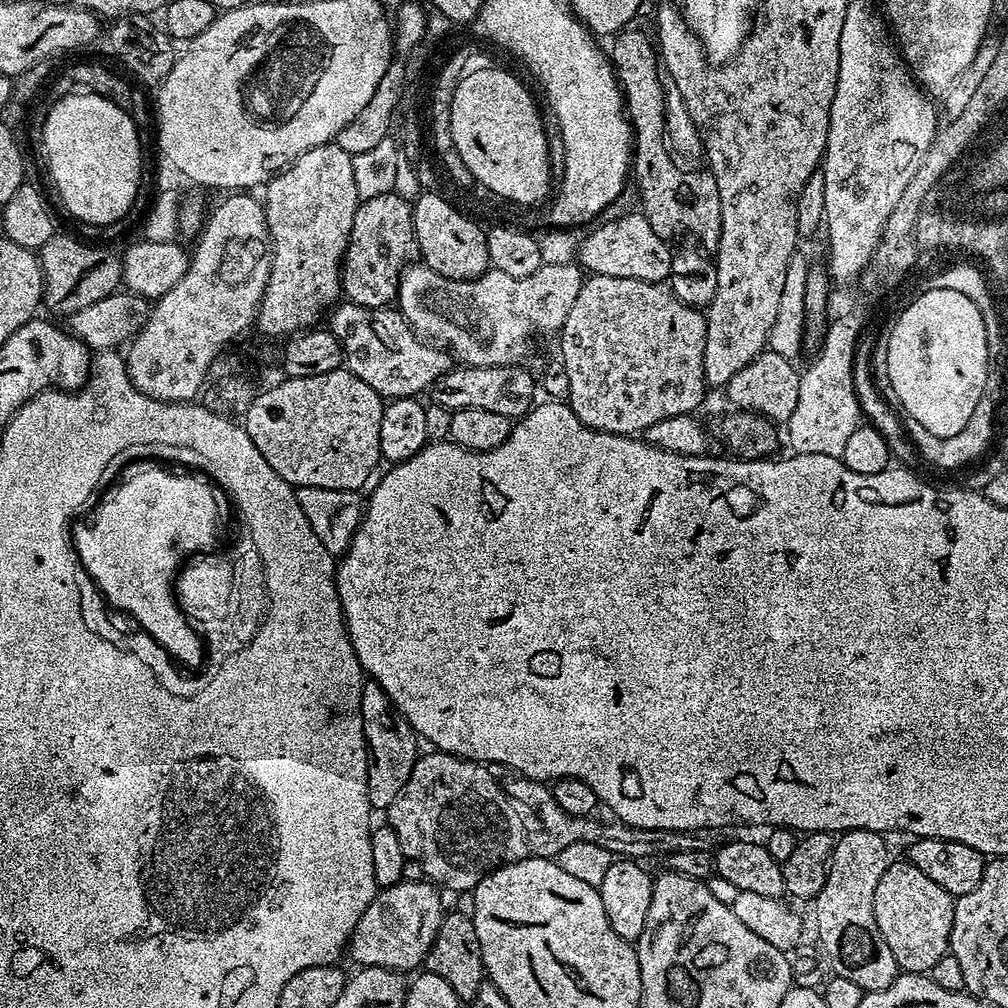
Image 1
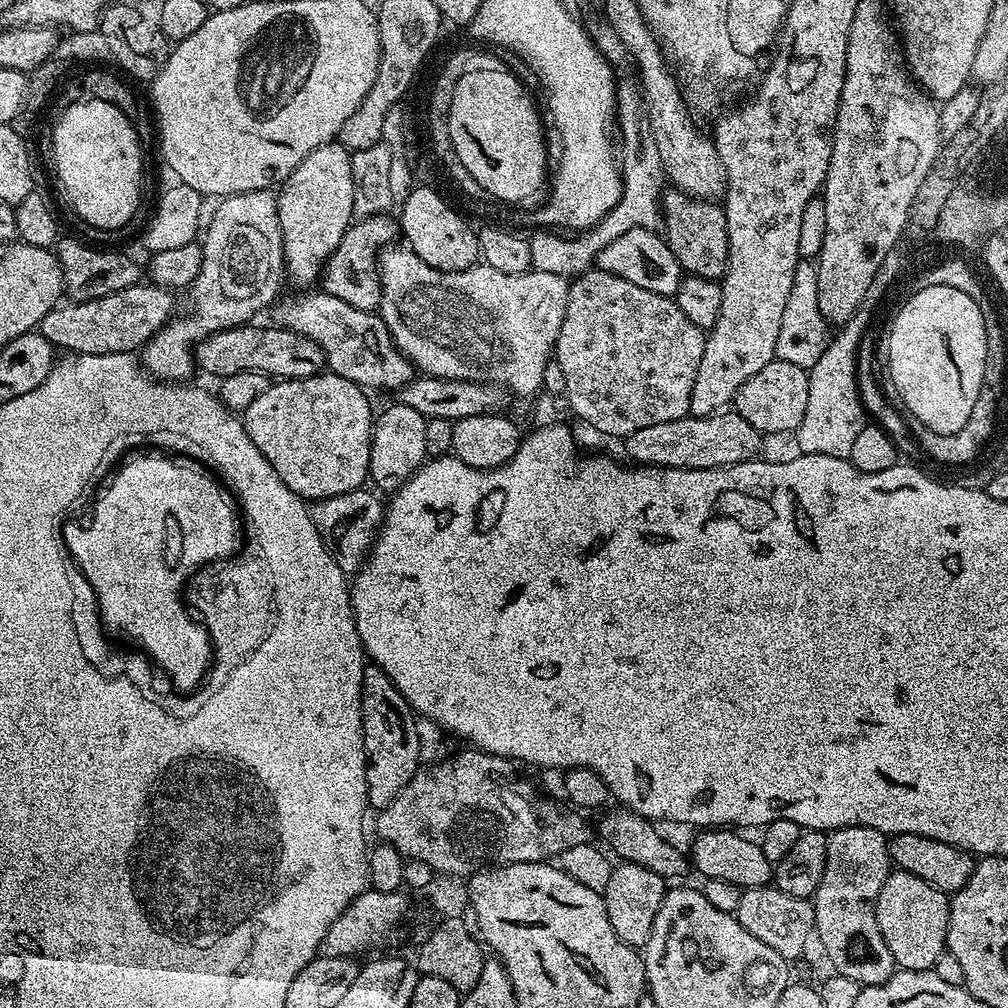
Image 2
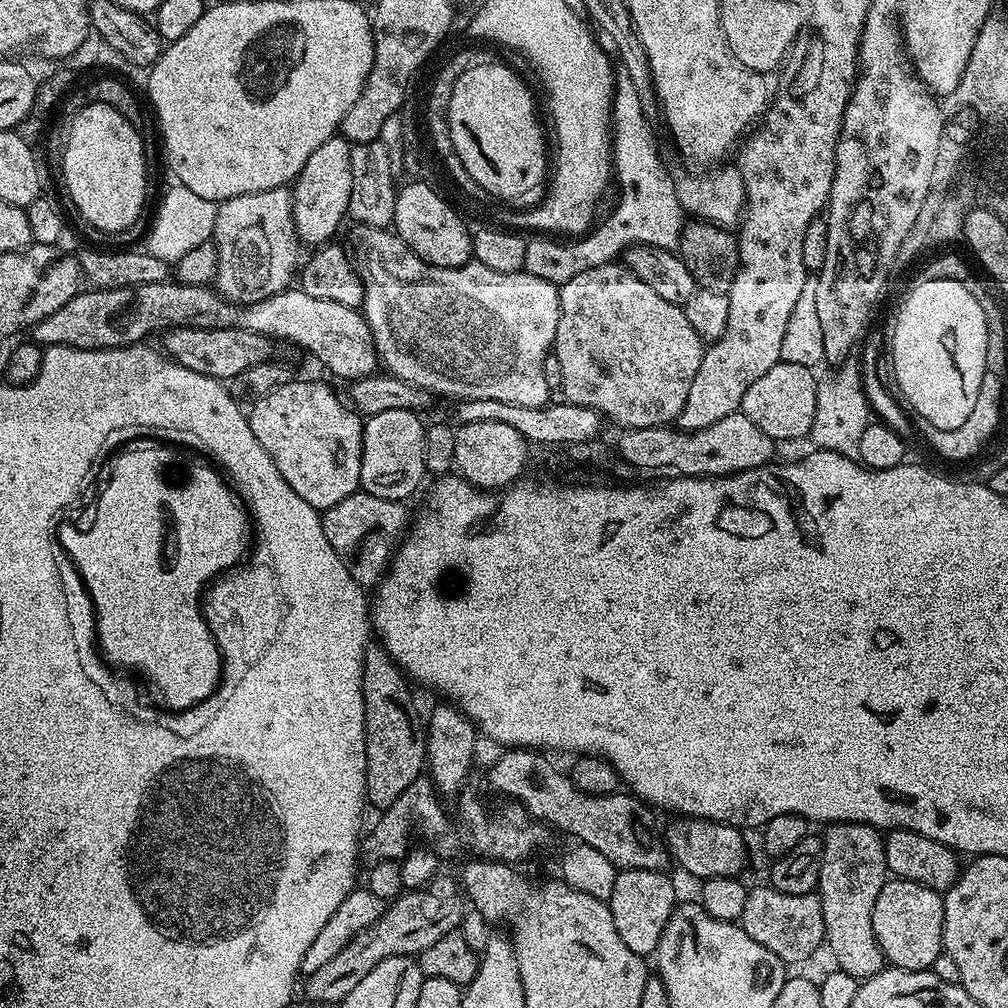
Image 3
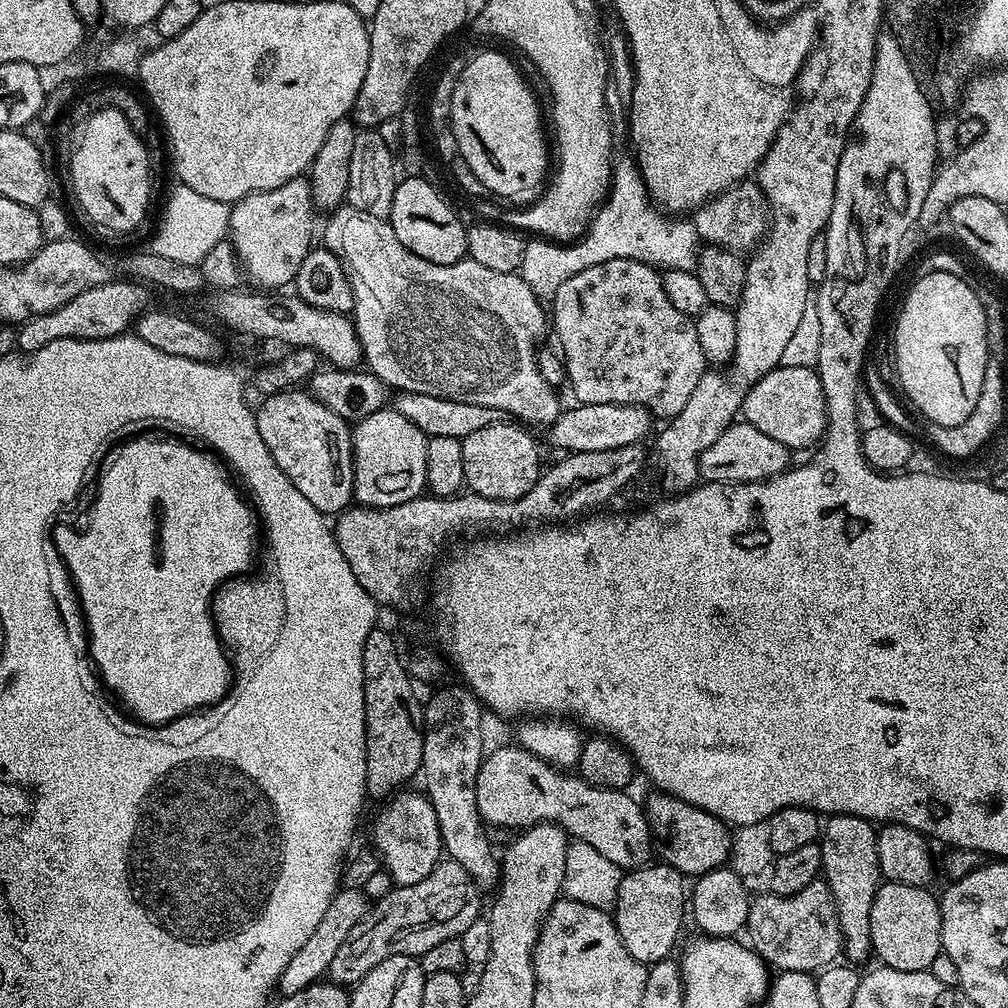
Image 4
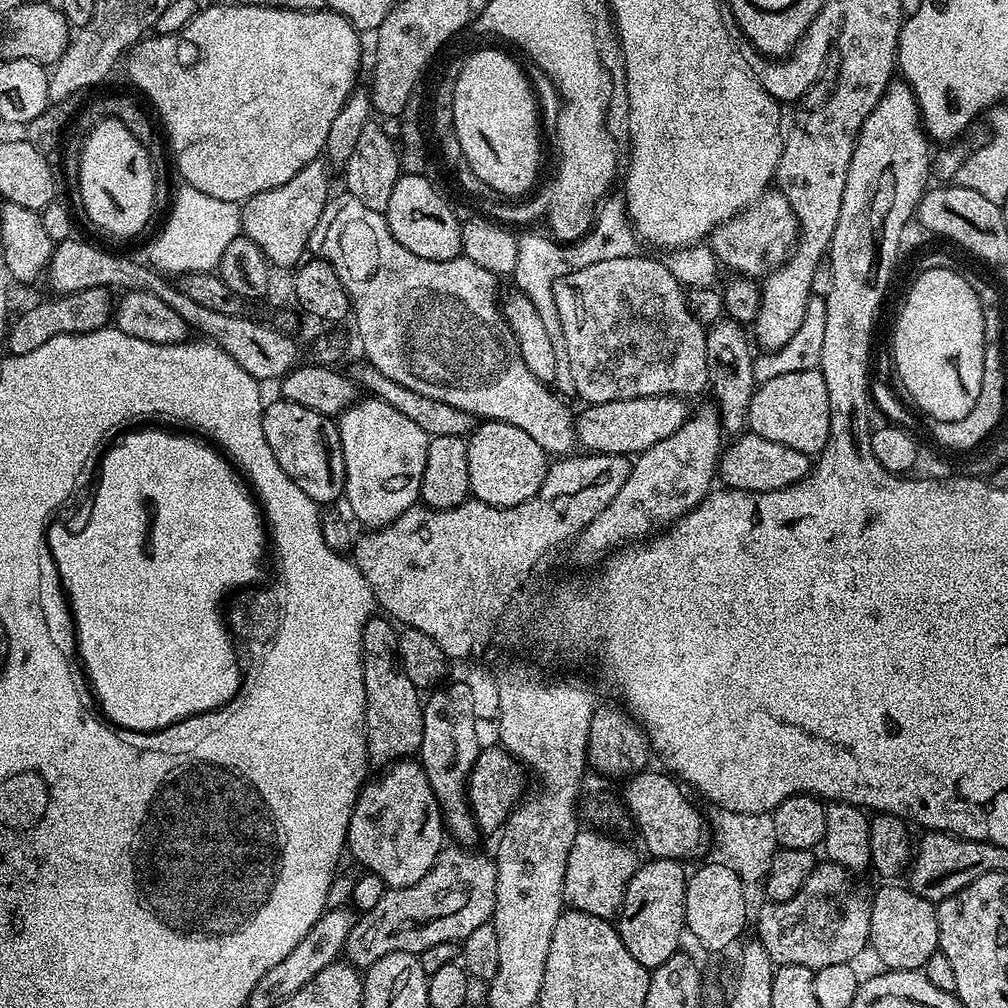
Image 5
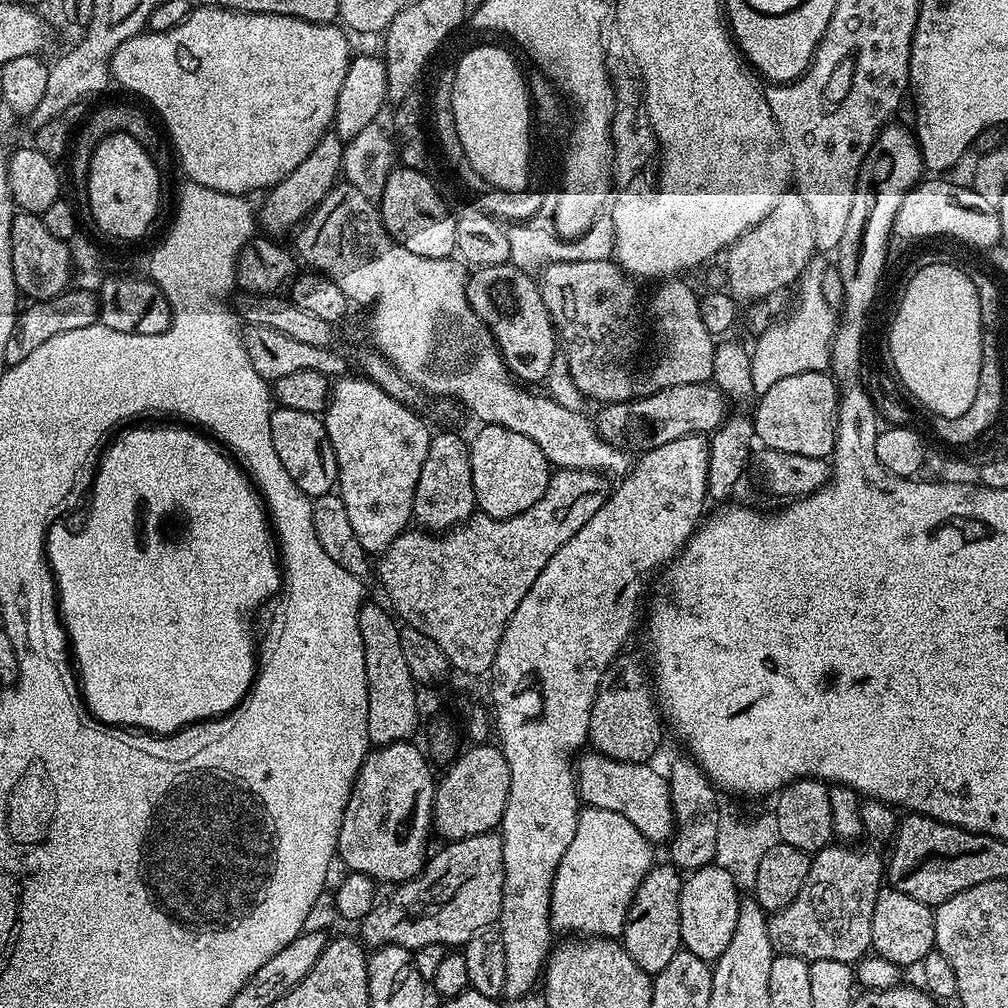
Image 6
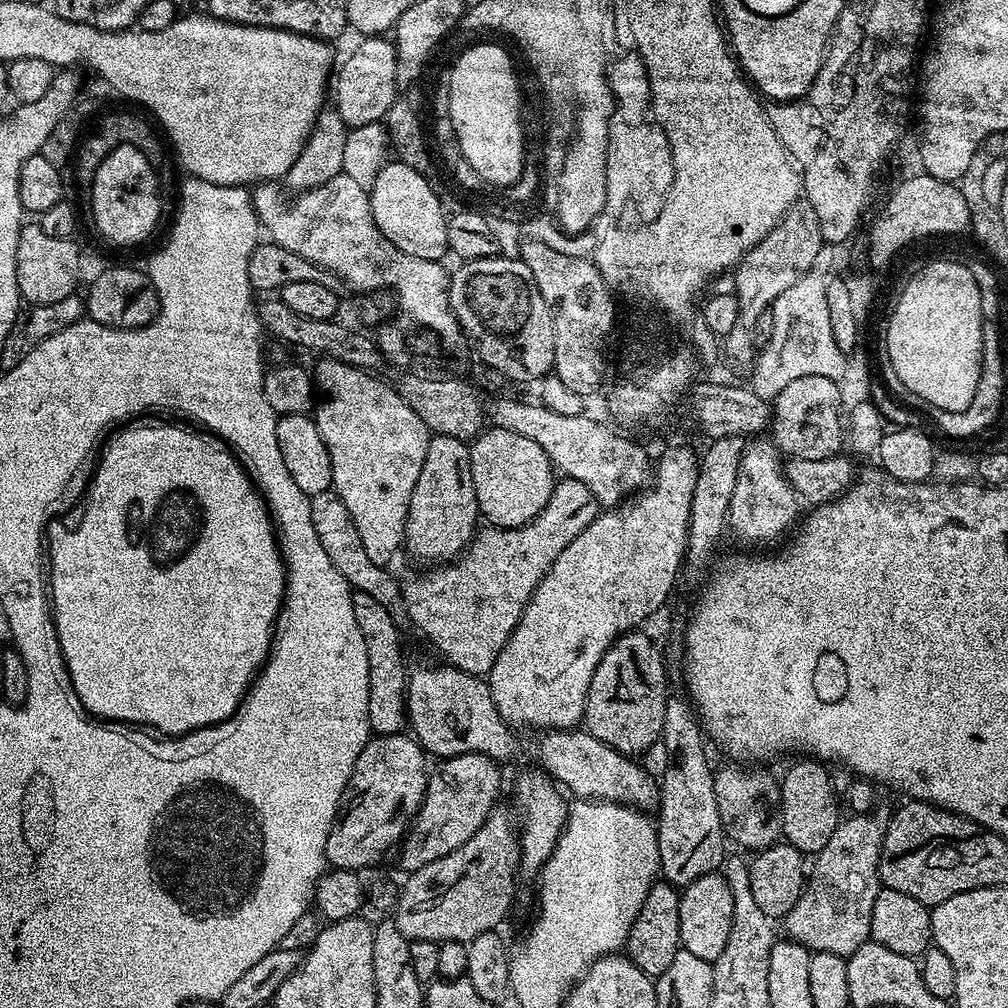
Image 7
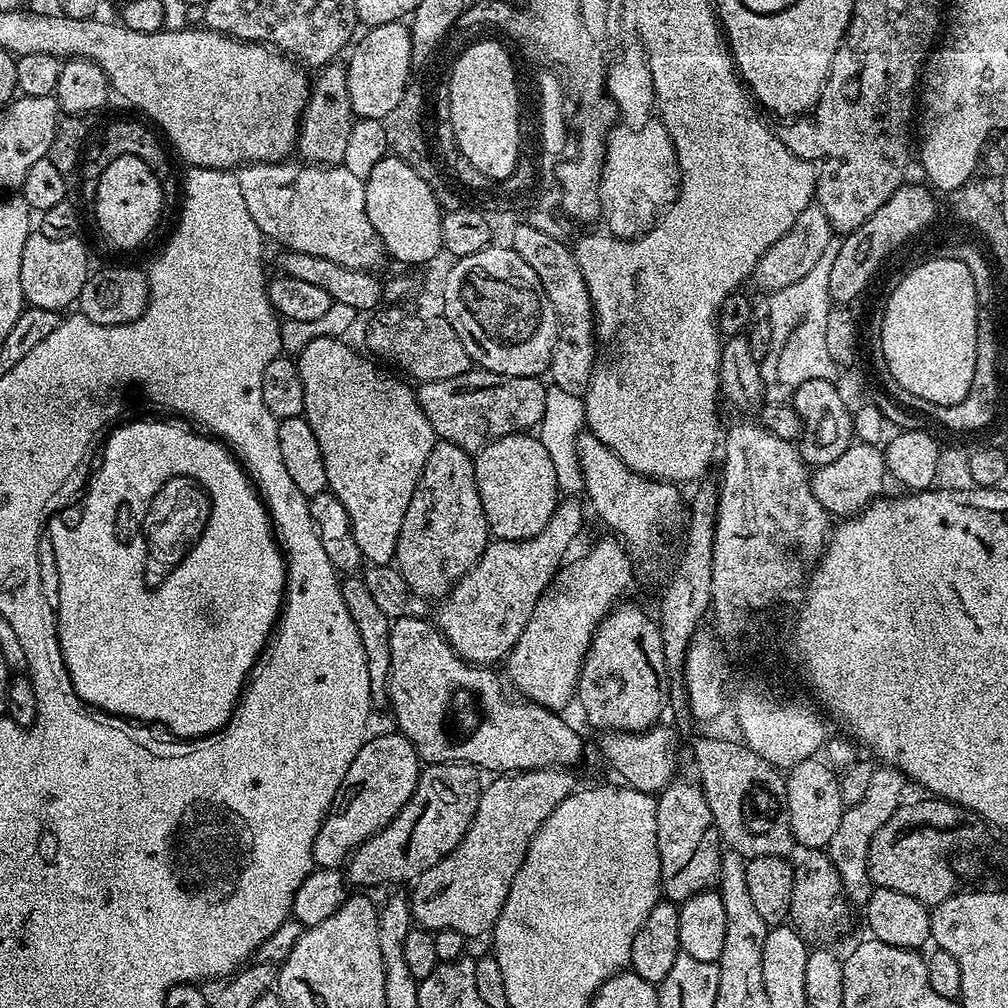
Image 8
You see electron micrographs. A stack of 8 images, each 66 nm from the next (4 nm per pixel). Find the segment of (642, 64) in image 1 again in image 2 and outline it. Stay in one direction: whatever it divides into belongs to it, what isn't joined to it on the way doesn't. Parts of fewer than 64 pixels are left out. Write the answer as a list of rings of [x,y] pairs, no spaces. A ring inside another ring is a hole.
[[[669,187],[662,196],[662,235],[688,276],[714,281],[723,277],[727,270],[728,227],[726,214],[719,203],[697,200],[678,188]]]

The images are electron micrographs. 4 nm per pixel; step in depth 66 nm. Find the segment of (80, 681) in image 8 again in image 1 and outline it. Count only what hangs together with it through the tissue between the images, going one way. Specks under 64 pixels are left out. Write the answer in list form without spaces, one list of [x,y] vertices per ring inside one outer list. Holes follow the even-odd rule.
[[[162,466],[160,468],[156,469],[152,476],[150,476],[148,469],[140,468],[137,470],[137,472],[130,473],[129,476],[125,478],[125,480],[118,481],[117,484],[113,486],[113,488],[105,487],[103,489],[103,492],[105,491],[104,497],[102,497],[102,492],[102,495],[99,497],[99,499],[97,499],[95,503],[91,505],[91,508],[93,507],[92,513],[90,513],[89,516],[85,518],[85,520],[77,519],[75,523],[73,523],[72,543],[76,545],[76,553],[82,562],[82,566],[90,574],[90,578],[92,581],[94,581],[96,587],[99,588],[100,594],[104,597],[105,601],[107,601],[107,603],[111,605],[113,609],[123,612],[125,616],[135,621],[139,627],[144,629],[146,634],[150,634],[150,638],[154,638],[154,642],[158,642],[158,646],[162,646],[164,651],[168,653],[169,657],[176,661],[177,665],[183,666],[185,669],[192,668],[188,670],[196,670],[199,669],[206,660],[204,642],[199,631],[192,627],[191,622],[189,622],[184,617],[184,612],[180,609],[179,604],[176,603],[174,581],[185,561],[197,554],[203,554],[209,551],[209,549],[215,545],[212,543],[215,542],[216,531],[218,531],[220,528],[220,504],[218,501],[216,501],[218,492],[217,489],[213,487],[213,485],[209,483],[209,481],[205,479],[203,475],[184,474],[188,476],[179,476],[179,474],[176,472],[167,472],[167,470],[164,469],[167,467]]]

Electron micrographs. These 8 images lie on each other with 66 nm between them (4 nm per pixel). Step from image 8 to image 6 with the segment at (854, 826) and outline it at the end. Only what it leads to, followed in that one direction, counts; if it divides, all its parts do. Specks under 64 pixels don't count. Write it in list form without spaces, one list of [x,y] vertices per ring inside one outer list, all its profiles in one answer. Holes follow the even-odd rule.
[[[836,842],[831,846],[822,849],[812,856],[812,865],[810,866],[810,874],[806,874],[806,882],[802,885],[802,890],[798,890],[798,898],[794,898],[794,902],[790,902],[790,906],[786,906],[782,910],[771,913],[768,916],[768,937],[772,943],[773,949],[777,953],[785,956],[797,956],[806,961],[821,960],[822,958],[834,958],[834,962],[846,962],[855,965],[857,962],[869,955],[872,946],[872,927],[874,926],[874,902],[878,898],[882,887],[882,881],[886,876],[886,864],[880,856],[872,848],[852,848],[856,846],[845,846],[843,843]]]

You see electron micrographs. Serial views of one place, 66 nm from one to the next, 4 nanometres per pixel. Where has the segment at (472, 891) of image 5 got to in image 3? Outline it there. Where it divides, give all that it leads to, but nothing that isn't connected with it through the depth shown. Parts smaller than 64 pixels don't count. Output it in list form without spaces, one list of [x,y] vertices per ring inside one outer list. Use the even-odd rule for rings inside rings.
[[[437,878],[431,884],[419,889],[408,890],[396,897],[384,909],[384,915],[376,919],[373,924],[366,926],[330,962],[324,963],[319,970],[307,973],[304,992],[316,1004],[339,1005],[341,1000],[382,962],[391,956],[411,956],[426,950],[443,935],[457,931],[461,927],[461,920],[466,909],[462,899],[462,888],[452,880]]]

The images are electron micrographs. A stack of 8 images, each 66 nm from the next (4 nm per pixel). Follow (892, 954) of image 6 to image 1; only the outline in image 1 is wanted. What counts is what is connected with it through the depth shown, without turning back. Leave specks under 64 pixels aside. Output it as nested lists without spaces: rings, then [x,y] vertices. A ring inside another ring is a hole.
[[[907,858],[889,863],[886,874],[874,886],[874,922],[878,922],[878,930],[882,930],[882,938],[886,938],[886,946],[890,946],[890,954],[894,954],[901,973],[931,973],[938,958],[949,955],[955,905],[949,892],[926,878]]]

